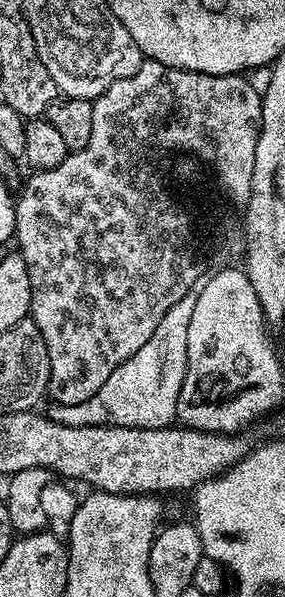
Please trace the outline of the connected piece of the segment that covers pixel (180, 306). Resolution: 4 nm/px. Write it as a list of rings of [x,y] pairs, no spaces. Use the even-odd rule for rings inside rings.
[[[194,297],[177,300],[165,312],[161,324],[149,336],[148,342],[125,364],[113,368],[113,373],[89,400],[72,406],[52,405],[49,416],[57,424],[66,426],[128,426],[156,430],[172,425],[178,419],[177,400],[181,396],[181,384],[187,371],[187,349],[189,348],[189,319],[193,316]]]

